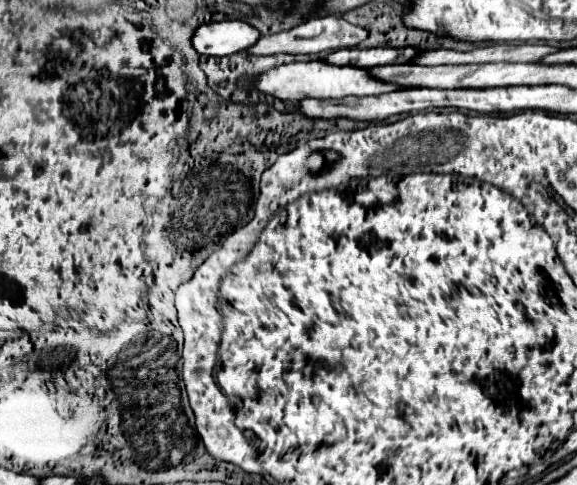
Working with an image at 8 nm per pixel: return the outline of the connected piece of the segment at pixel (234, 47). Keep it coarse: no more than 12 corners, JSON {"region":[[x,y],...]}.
{"region":[[245,21],[201,25],[193,45],[225,57],[249,49],[259,31]]}

